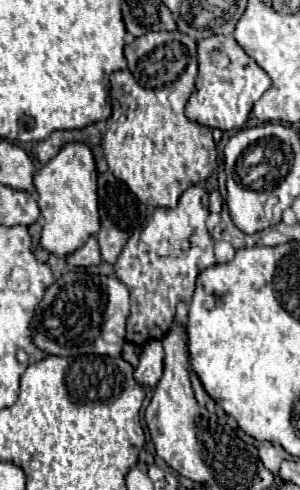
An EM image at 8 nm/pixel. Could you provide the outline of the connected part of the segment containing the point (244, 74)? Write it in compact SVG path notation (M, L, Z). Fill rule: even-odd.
M211 36L197 42L199 74L195 82L195 94L191 94L185 116L191 122L219 128L219 130L239 130L261 94L271 86L271 78L257 66L253 58L237 44L233 36Z

